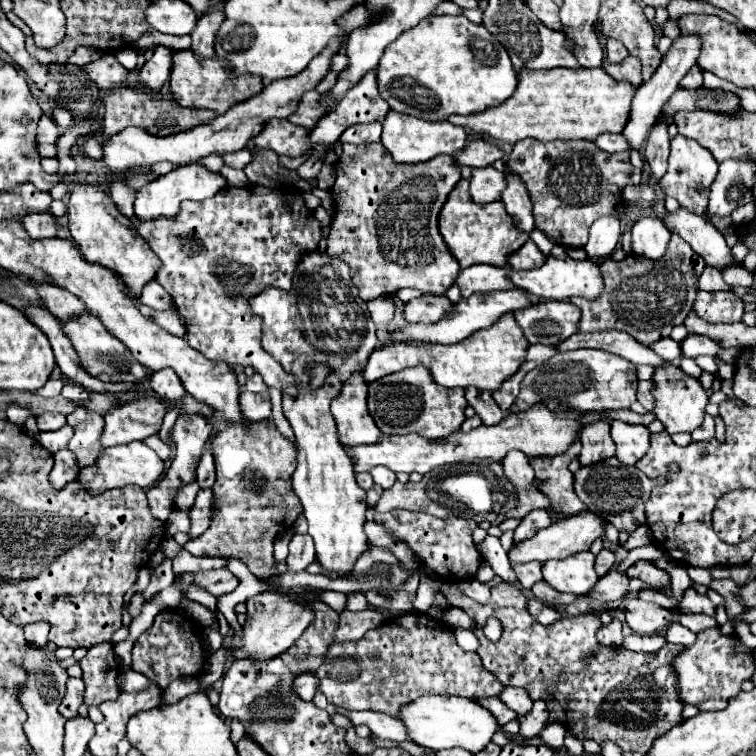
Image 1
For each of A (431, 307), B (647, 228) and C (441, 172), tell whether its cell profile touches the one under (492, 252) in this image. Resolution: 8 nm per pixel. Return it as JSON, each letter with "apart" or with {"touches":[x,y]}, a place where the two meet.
{"A":"apart","B":"apart","C":{"touches":[439,228]}}

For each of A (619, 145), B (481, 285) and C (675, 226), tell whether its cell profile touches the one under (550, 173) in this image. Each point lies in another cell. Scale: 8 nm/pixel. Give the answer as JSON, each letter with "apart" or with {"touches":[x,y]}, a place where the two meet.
{"A":{"touches":[608,151]},"B":"apart","C":"apart"}

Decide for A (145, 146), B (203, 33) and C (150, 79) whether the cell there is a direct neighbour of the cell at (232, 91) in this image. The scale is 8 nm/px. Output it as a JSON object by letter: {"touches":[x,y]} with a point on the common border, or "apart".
{"A":{"touches":[244,101]},"B":{"touches":[198,58]},"C":{"touches":[171,68]}}

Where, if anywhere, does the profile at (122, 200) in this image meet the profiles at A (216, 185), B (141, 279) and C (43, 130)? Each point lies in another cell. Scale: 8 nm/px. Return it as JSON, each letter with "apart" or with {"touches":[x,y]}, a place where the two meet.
{"A":{"touches":[133,205]},"B":{"touches":[117,206]},"C":"apart"}

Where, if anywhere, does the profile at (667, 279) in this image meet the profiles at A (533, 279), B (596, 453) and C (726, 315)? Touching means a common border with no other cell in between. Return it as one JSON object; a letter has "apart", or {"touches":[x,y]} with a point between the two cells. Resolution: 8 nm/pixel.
{"A":{"touches":[600,291]},"B":"apart","C":{"touches":[695,299]}}

